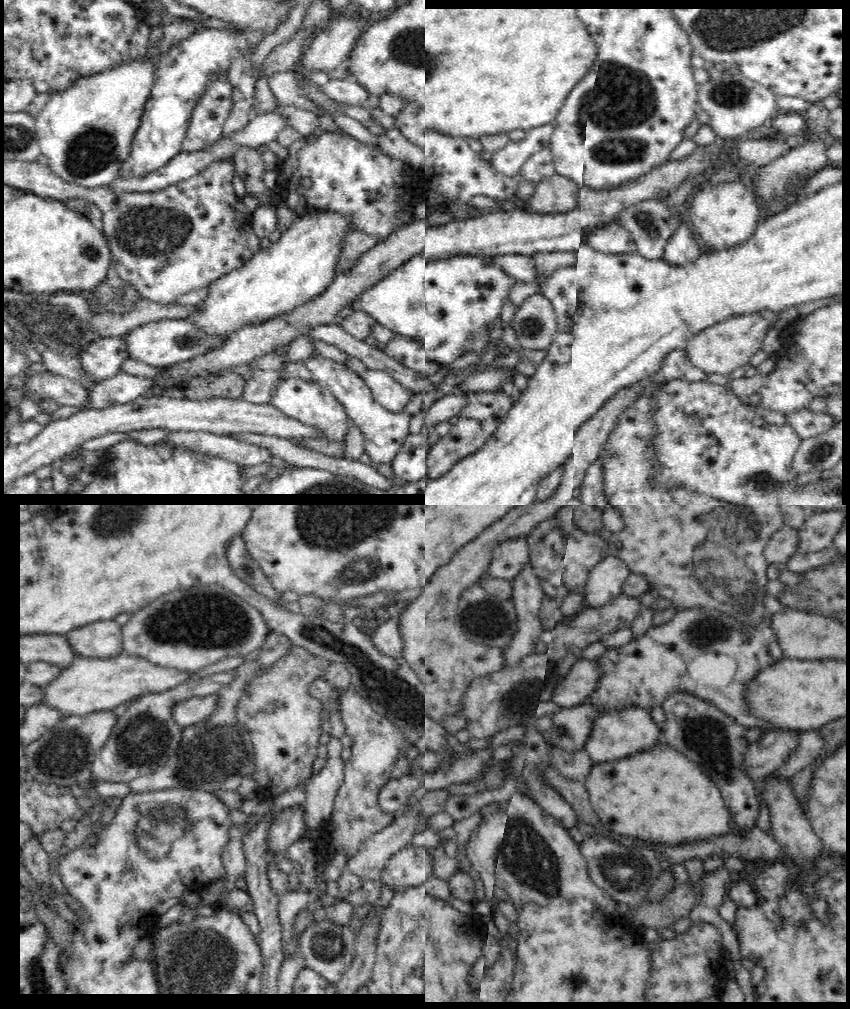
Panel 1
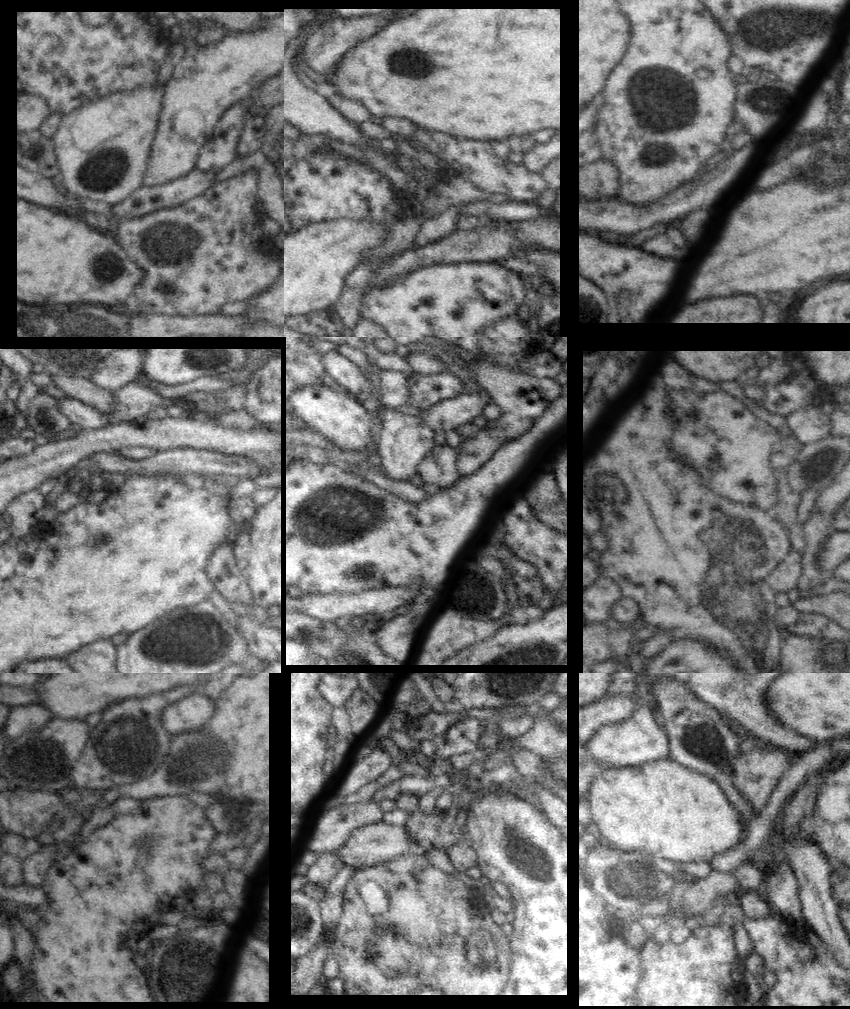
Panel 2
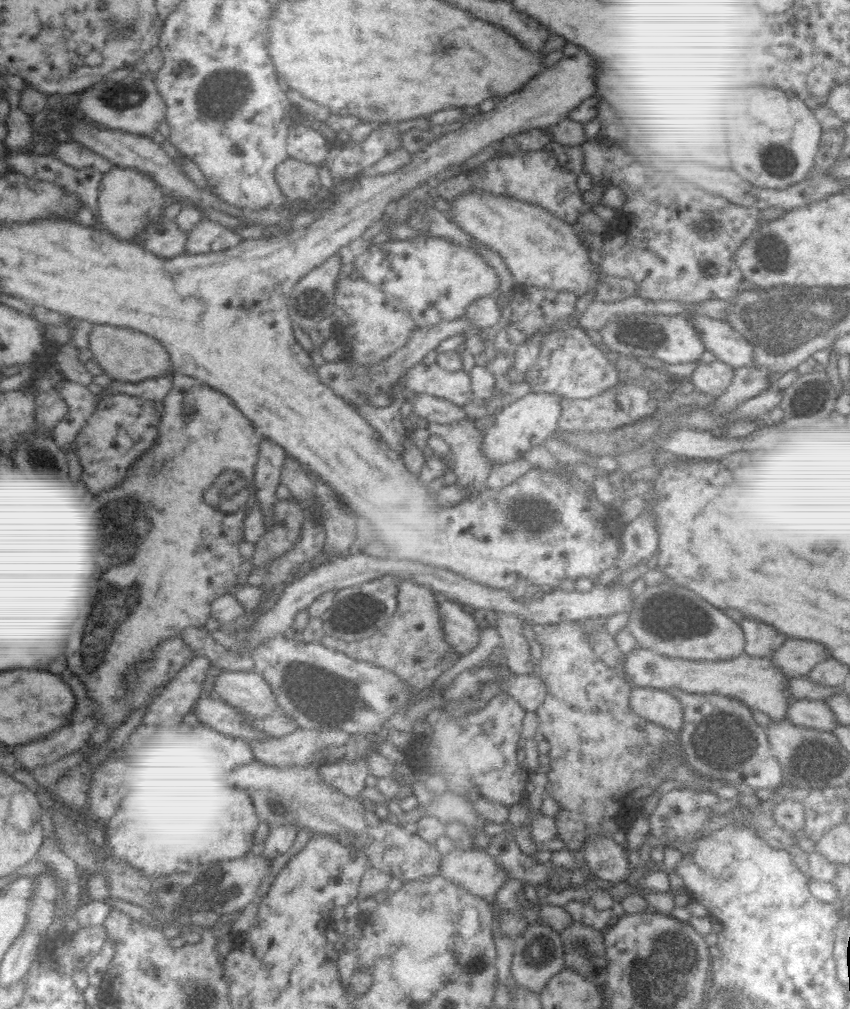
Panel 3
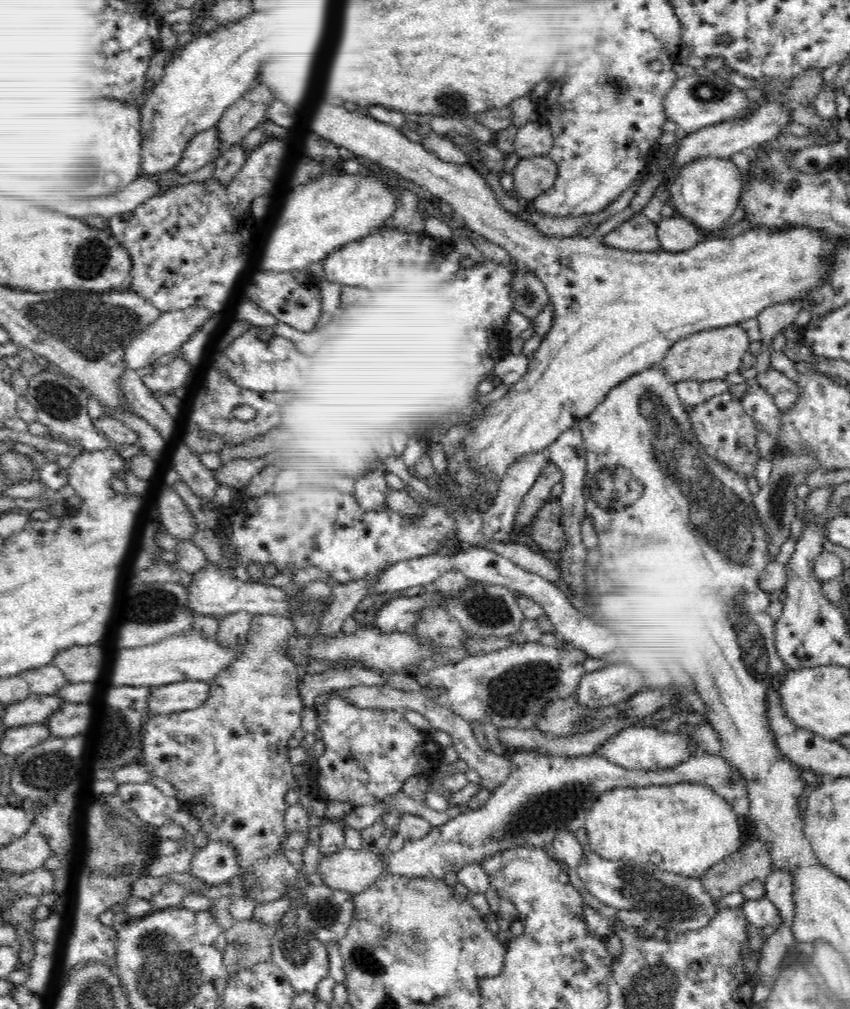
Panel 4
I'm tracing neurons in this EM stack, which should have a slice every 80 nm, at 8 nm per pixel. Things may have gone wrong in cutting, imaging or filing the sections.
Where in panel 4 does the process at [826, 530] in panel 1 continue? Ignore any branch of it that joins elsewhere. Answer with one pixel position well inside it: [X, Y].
[845, 531]

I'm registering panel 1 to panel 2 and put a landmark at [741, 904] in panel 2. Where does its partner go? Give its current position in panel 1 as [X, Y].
[734, 893]

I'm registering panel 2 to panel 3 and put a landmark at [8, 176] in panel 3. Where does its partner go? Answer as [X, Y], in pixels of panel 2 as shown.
[830, 148]

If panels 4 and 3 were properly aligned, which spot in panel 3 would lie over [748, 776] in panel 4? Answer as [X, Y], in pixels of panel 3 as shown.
[98, 777]

